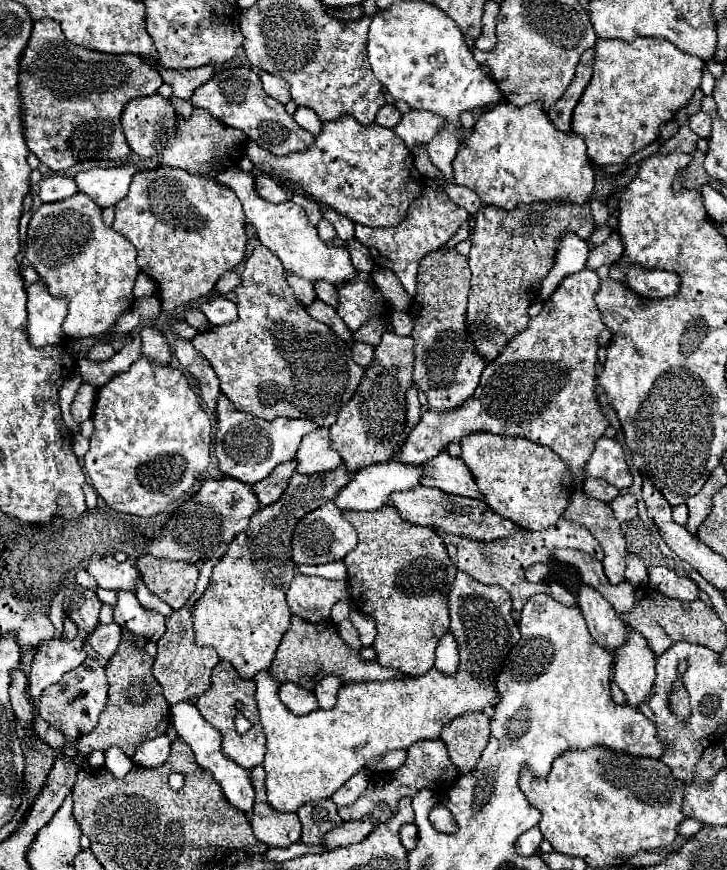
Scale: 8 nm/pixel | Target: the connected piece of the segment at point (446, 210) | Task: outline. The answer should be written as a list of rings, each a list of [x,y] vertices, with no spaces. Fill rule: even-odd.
[[[427,184],[421,196],[413,202],[409,216],[405,216],[405,220],[401,220],[397,228],[367,228],[361,224],[355,224],[355,238],[369,248],[371,258],[375,260],[377,266],[393,270],[401,280],[405,292],[409,296],[415,296],[415,288],[417,288],[415,280],[417,280],[417,268],[421,258],[441,248],[467,218],[469,218],[469,212],[465,208],[451,202],[449,196],[439,188]]]

